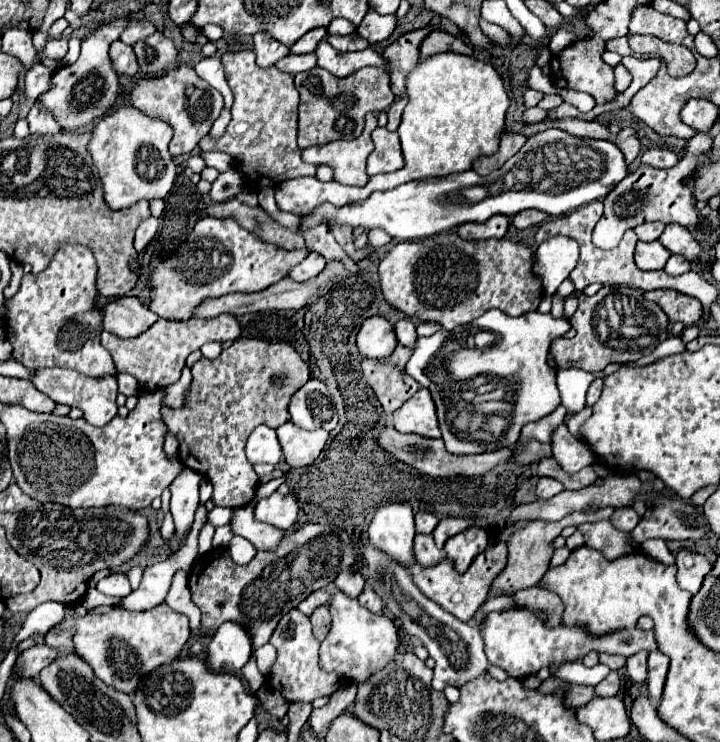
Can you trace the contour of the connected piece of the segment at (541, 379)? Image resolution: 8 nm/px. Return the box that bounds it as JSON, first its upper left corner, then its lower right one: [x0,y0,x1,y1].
[447,309,571,447]

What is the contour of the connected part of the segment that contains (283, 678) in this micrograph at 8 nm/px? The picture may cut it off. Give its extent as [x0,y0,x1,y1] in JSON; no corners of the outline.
[267,609,341,703]

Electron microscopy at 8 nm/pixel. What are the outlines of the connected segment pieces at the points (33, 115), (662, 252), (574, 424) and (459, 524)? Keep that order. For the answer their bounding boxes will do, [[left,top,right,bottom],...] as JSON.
[[27,105,61,135],[635,241,671,271],[567,407,591,435],[433,517,471,549]]

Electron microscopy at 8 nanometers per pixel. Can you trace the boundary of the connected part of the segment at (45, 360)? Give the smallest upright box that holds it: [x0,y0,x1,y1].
[5,245,117,377]

